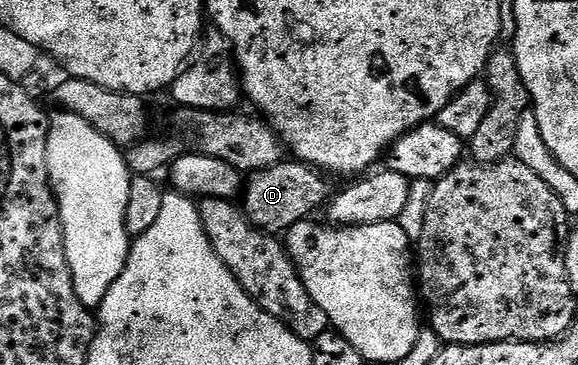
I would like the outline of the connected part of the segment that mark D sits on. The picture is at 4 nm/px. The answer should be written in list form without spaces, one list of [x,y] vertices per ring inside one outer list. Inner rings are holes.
[[[284,160],[276,166],[256,170],[242,187],[241,209],[258,230],[266,230],[268,234],[276,236],[282,235],[299,222],[308,221],[314,215],[311,214],[314,210],[324,209],[325,203],[333,194],[327,178],[324,171],[298,160]]]

